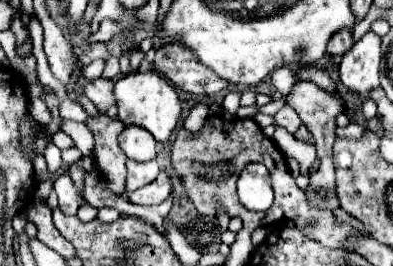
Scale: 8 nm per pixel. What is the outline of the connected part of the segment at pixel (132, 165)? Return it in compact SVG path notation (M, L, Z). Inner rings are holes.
M128 161L128 179L126 179L126 191L136 191L148 183L152 183L160 169L156 161L148 161L148 163L138 163L138 161Z

